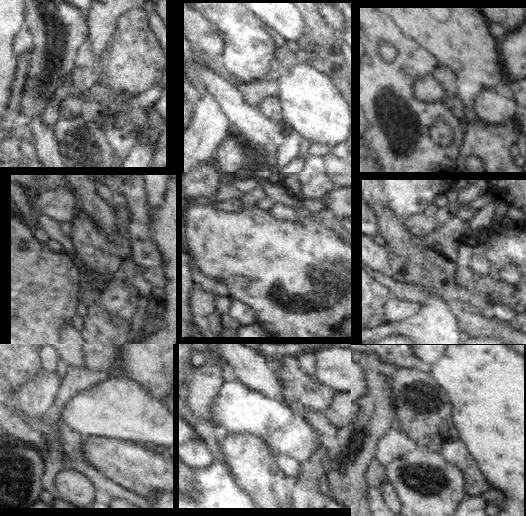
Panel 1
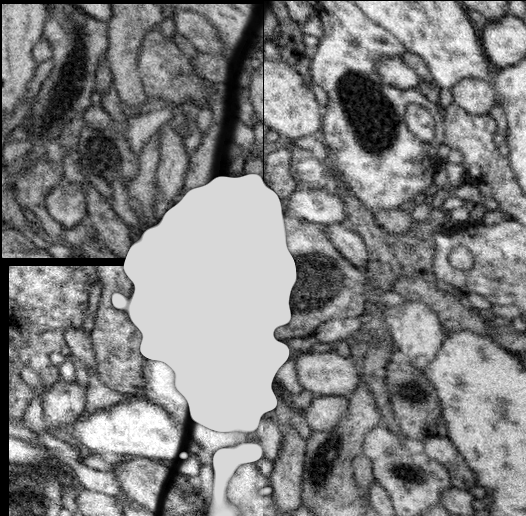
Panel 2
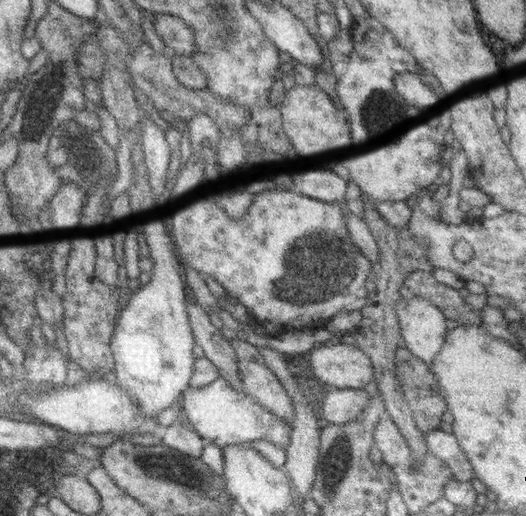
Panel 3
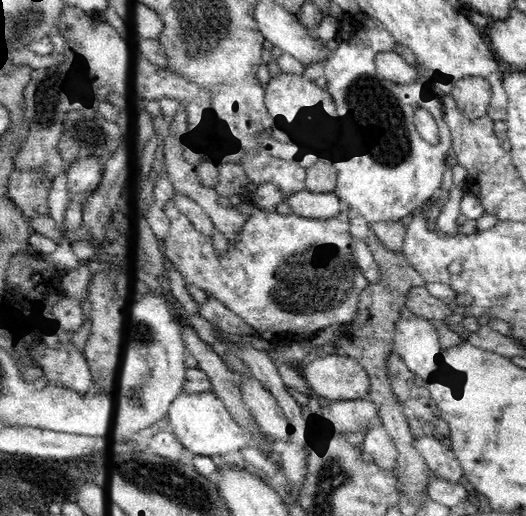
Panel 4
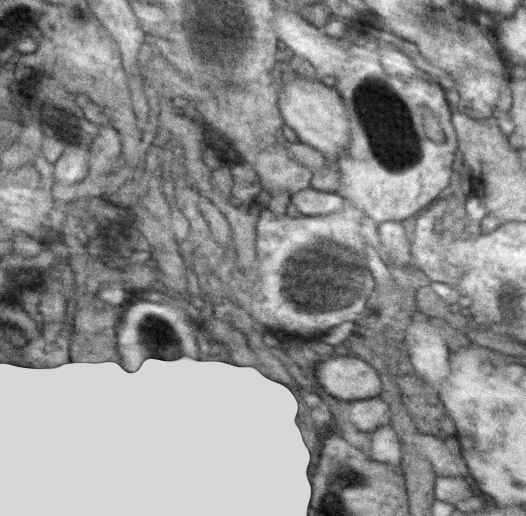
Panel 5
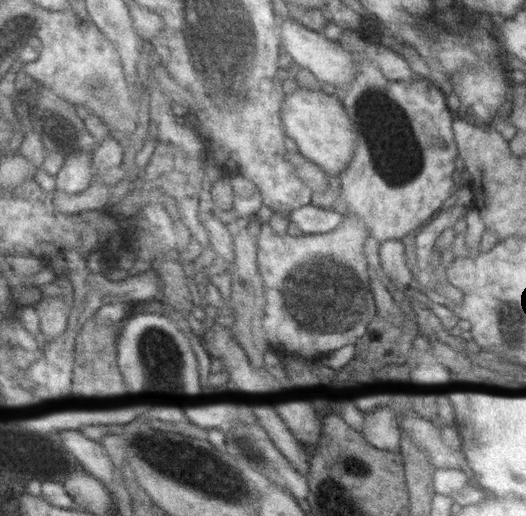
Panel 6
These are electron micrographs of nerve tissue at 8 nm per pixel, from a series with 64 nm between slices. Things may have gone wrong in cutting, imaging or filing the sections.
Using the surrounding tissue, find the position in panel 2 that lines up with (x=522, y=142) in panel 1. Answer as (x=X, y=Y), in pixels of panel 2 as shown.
(x=506, y=133)

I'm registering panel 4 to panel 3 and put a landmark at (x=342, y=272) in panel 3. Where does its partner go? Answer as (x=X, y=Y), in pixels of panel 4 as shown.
(x=338, y=287)

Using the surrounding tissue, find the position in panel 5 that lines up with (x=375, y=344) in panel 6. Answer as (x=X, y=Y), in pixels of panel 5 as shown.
(x=374, y=320)

